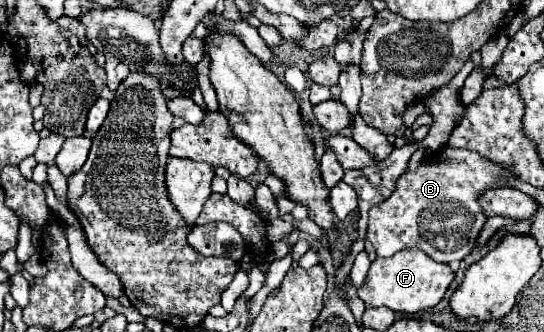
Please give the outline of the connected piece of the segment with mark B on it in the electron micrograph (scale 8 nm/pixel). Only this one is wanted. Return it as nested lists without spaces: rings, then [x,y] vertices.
[[[443,147],[431,159],[423,161],[417,169],[405,171],[399,177],[397,189],[393,191],[393,195],[387,201],[375,205],[369,211],[367,239],[375,247],[377,257],[391,257],[401,249],[417,247],[417,249],[425,251],[429,257],[433,257],[439,263],[463,261],[471,253],[471,249],[475,247],[479,231],[483,229],[483,225],[487,221],[487,217],[483,215],[483,209],[479,207],[477,199],[479,199],[479,195],[483,195],[483,191],[497,189],[499,179],[505,179],[505,181],[507,179],[519,179],[519,175],[515,175],[515,171],[511,171],[511,169],[505,169],[505,167],[485,159],[477,151]]]

